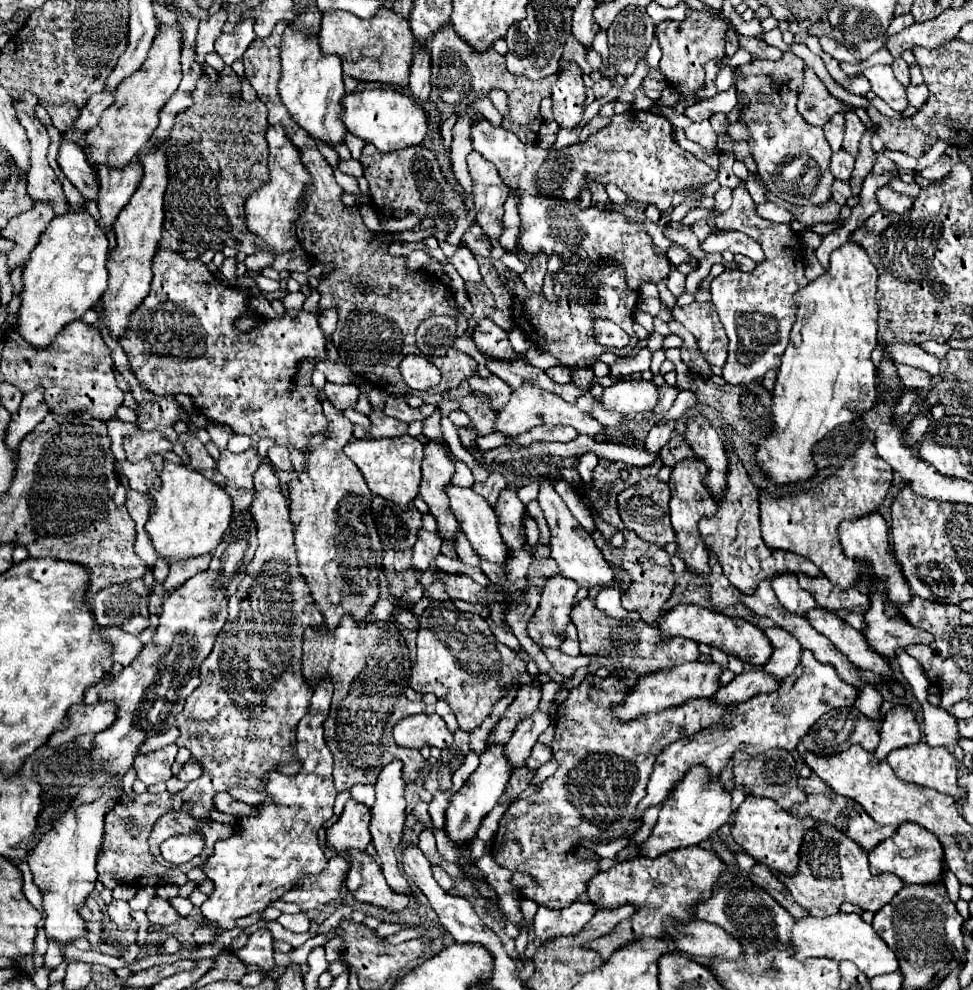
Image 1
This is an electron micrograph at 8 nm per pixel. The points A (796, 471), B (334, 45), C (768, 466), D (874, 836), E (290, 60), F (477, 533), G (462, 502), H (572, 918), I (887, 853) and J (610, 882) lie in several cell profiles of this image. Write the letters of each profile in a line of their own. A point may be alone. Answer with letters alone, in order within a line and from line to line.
A C
B
D
E
F G
H
I
J

